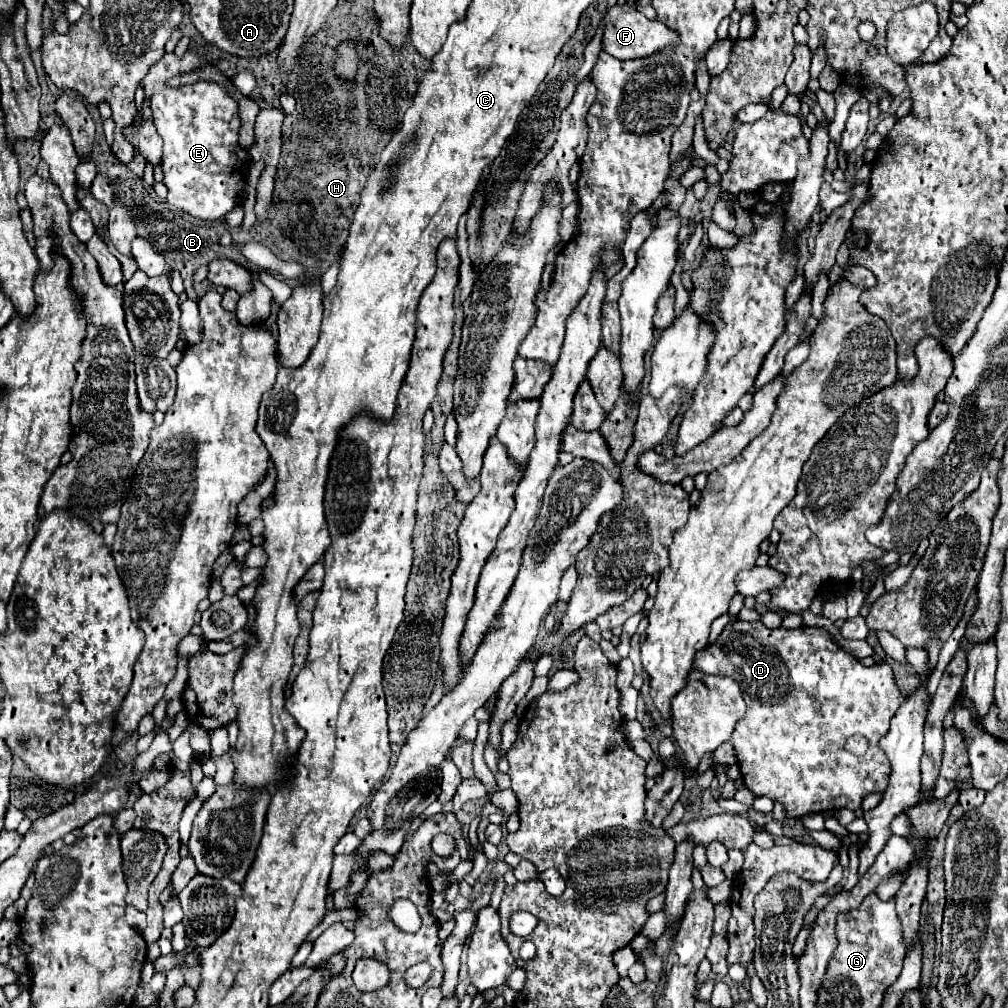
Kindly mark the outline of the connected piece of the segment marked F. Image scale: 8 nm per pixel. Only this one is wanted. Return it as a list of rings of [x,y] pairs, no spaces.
[[[611,7],[605,13],[605,33],[603,33],[603,51],[617,57],[617,59],[639,59],[649,57],[665,47],[679,45],[679,35],[673,33],[673,29],[667,29],[657,19],[647,19],[643,13],[639,13],[635,7]]]

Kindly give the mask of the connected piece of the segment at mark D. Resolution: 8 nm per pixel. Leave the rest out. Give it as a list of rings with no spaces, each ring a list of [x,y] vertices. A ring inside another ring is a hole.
[[[739,619],[727,623],[723,633],[719,635],[719,639],[715,643],[709,643],[705,649],[701,649],[695,655],[695,665],[703,673],[731,677],[733,681],[739,681],[739,685],[743,689],[743,699],[747,703],[747,713],[735,725],[735,731],[733,731],[731,739],[733,739],[733,747],[735,747],[735,753],[737,753],[737,763],[739,763],[739,769],[741,769],[741,775],[743,775],[743,783],[755,797],[765,795],[771,801],[783,803],[785,811],[787,811],[787,817],[795,817],[797,819],[797,817],[803,817],[803,815],[809,815],[809,813],[823,813],[823,811],[829,811],[829,809],[843,809],[843,807],[855,811],[855,809],[861,807],[861,801],[863,801],[863,797],[867,793],[875,793],[875,791],[885,791],[887,789],[891,765],[889,765],[885,753],[879,749],[877,743],[887,733],[889,721],[895,715],[895,711],[903,705],[903,701],[907,701],[907,697],[897,689],[895,679],[893,679],[893,671],[891,671],[889,665],[885,665],[885,663],[879,663],[879,665],[873,665],[873,667],[861,665],[861,661],[855,659],[853,655],[849,655],[841,645],[837,645],[835,639],[829,635],[829,631],[823,629],[823,627],[805,627],[803,625],[799,629],[785,629],[785,627],[769,629],[761,621],[747,623],[747,621],[739,621]],[[851,735],[863,735],[869,741],[869,749],[867,749],[865,755],[857,757],[857,755],[853,755],[853,753],[849,753],[845,749],[845,743],[847,743],[847,739]]]

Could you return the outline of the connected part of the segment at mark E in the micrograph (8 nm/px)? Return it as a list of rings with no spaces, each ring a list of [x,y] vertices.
[[[165,53],[163,59],[149,69],[143,85],[145,95],[151,97],[155,109],[153,121],[157,133],[163,139],[161,169],[163,183],[169,189],[167,201],[193,217],[219,219],[241,203],[245,191],[243,181],[247,177],[251,157],[237,141],[237,103],[223,87],[211,81],[197,81],[179,87],[165,85],[169,77],[199,67],[203,67],[203,61],[193,53],[185,53],[183,59],[177,59],[173,53]]]

